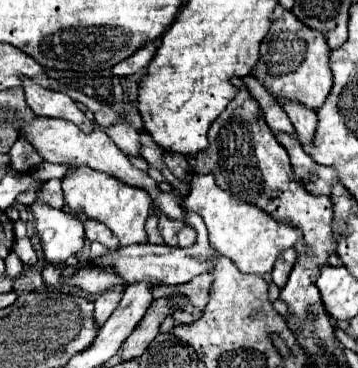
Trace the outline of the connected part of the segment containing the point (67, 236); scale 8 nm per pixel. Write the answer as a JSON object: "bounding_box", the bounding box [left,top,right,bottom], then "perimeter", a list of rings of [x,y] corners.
{"bounding_box":[31,190,85,266],"perimeter":[[[41,190],[35,192],[31,214],[35,218],[35,228],[43,246],[45,260],[49,264],[61,266],[69,256],[77,254],[83,248],[85,234],[81,220],[71,212],[47,206],[41,200]]]}

